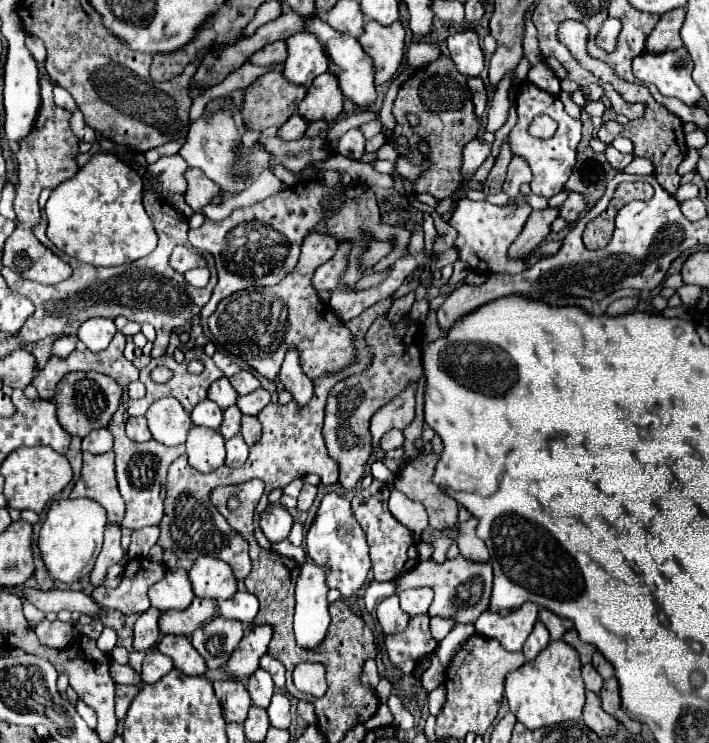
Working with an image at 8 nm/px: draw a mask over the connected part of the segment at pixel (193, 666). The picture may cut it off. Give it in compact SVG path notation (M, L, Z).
M164 635L158 643L158 651L172 657L174 667L180 669L184 675L202 675L206 671L204 659L184 635Z

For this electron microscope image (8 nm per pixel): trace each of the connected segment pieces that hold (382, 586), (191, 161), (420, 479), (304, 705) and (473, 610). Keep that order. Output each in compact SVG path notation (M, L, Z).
M372 581L366 589L364 601L366 611L372 613L376 606L378 599L384 599L384 597L390 597L396 593L396 581L386 581L386 583L378 583L378 581Z
M226 107L222 113L206 119L206 117L200 117L198 121L194 121L190 125L190 131L188 131L188 139L186 139L186 145L180 149L180 155L184 157L184 161L190 165L190 167L198 167L206 173L206 177L210 177L214 183L220 183L220 187L228 193L238 193L238 191L244 191L248 187L246 181L238 181L232 177L230 173L230 165L234 163L234 157L236 157L236 147L240 145L240 137L242 137L242 131L238 129L236 121L232 119L232 113L230 109Z
M430 453L406 463L404 469L398 471L394 487L398 491L404 491L404 495L408 495L410 499L420 501L426 507L430 527L442 531L456 525L458 505L454 499L450 499L440 487L436 487L430 481L436 461L438 461L438 455Z
M298 701L298 711L296 711L308 725L316 723L316 715L314 715L314 707L308 701Z
M456 557L444 563L420 561L412 571L398 577L398 585L400 589L424 587L424 585L434 589L434 599L428 615L454 619L456 625L466 625L466 623L474 623L478 615L488 611L490 593L492 593L492 571L488 563L470 563L464 557Z

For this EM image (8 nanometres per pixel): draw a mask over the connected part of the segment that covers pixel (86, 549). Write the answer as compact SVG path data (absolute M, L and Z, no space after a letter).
M56 499L46 511L46 519L42 523L38 547L42 553L42 561L54 581L62 581L72 585L88 575L94 559L102 549L102 533L106 525L106 509L100 503L90 499Z

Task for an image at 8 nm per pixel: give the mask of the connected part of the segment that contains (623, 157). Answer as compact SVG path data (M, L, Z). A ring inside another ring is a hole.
M608 145L608 149L606 149L606 159L608 159L608 163L614 167L614 169L624 169L632 159L634 159L634 155L628 155L628 153L620 153L620 151L616 151L612 145Z

